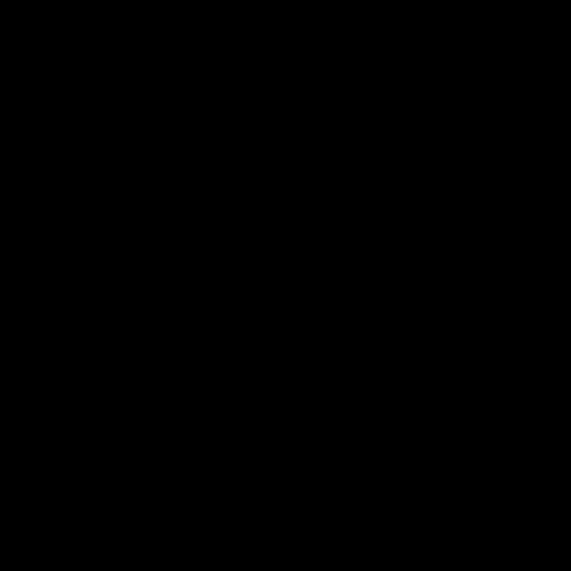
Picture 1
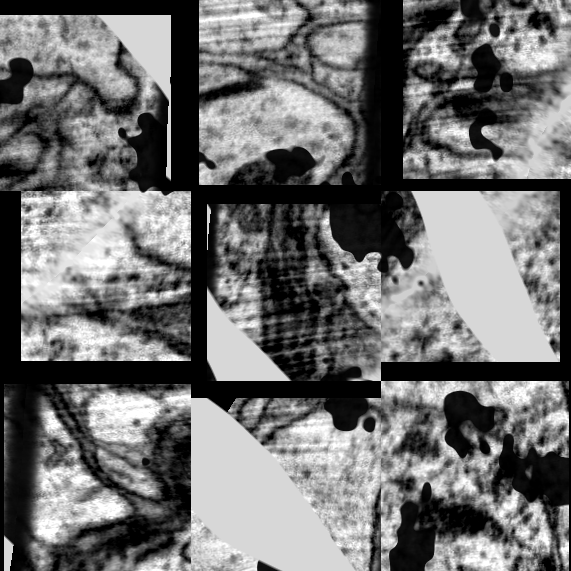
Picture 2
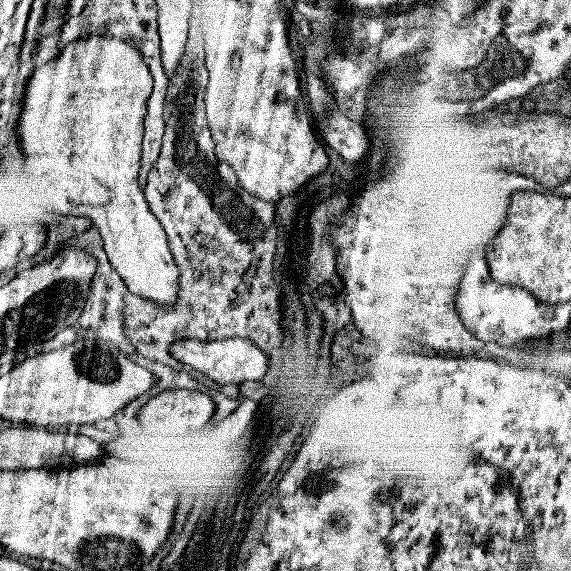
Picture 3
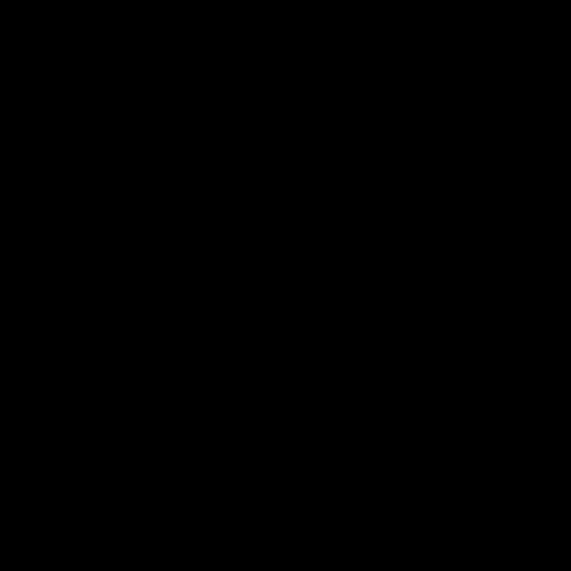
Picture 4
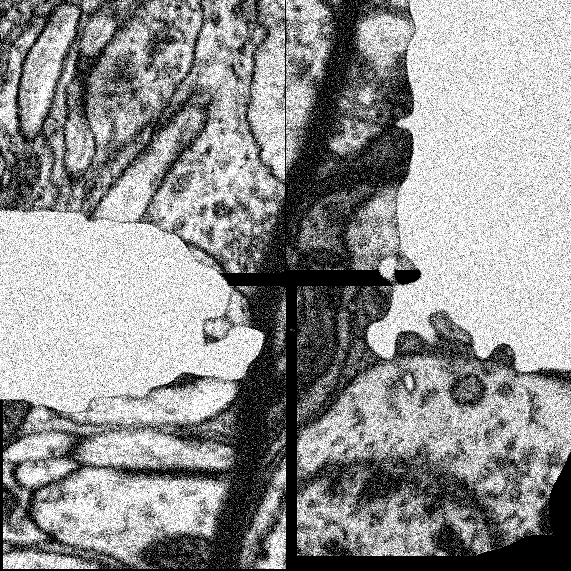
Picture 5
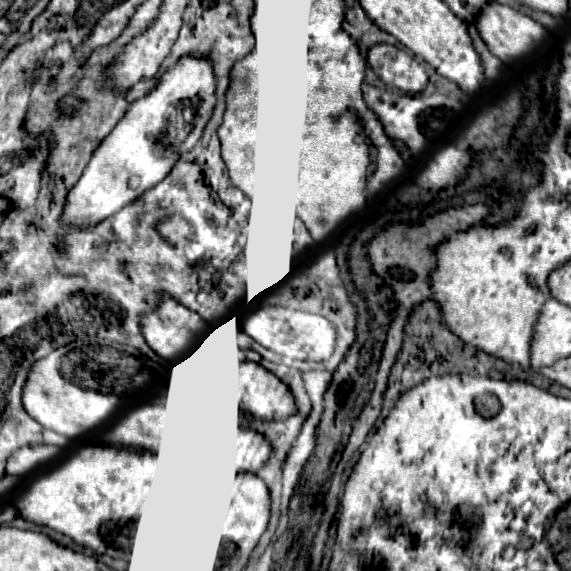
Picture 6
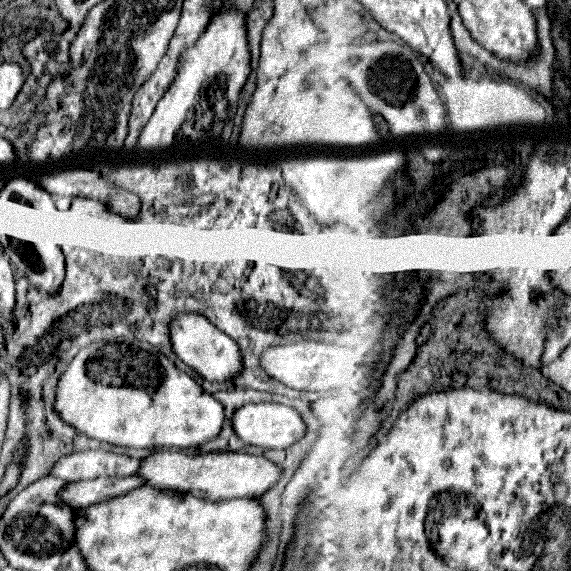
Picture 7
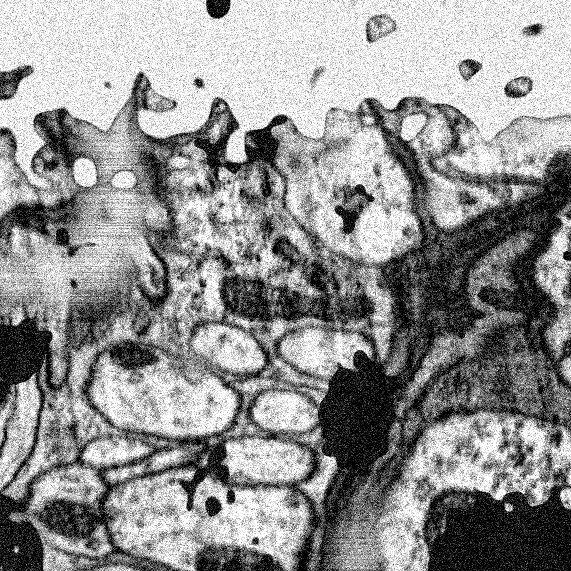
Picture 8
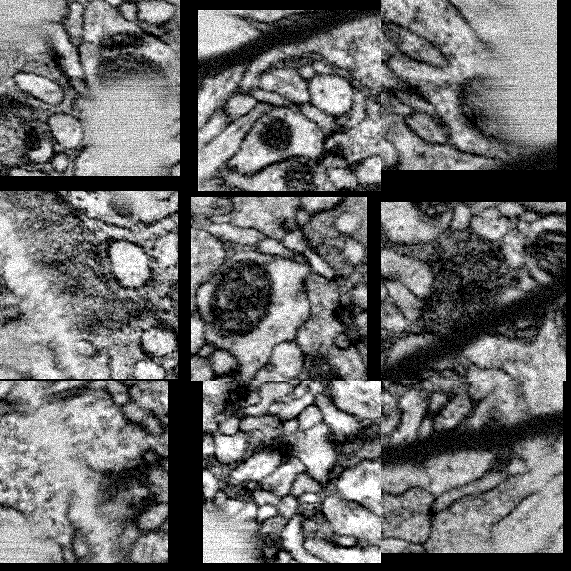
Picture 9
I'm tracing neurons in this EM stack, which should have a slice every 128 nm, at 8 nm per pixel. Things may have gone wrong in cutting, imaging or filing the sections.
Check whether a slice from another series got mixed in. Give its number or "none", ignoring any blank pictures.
9

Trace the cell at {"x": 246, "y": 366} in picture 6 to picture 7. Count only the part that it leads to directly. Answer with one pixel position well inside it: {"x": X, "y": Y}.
{"x": 271, "y": 426}

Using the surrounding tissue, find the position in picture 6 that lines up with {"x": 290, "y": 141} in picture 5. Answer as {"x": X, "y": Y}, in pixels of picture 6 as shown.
{"x": 304, "y": 172}

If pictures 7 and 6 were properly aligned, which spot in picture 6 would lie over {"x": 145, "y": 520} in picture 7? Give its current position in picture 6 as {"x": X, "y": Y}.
{"x": 100, "y": 475}

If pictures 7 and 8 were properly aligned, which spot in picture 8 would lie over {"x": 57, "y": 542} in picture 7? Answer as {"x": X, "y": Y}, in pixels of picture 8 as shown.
{"x": 59, "y": 520}

